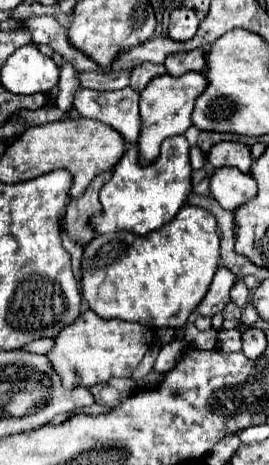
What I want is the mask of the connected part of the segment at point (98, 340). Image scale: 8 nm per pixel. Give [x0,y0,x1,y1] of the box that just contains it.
[47,309,151,389]

